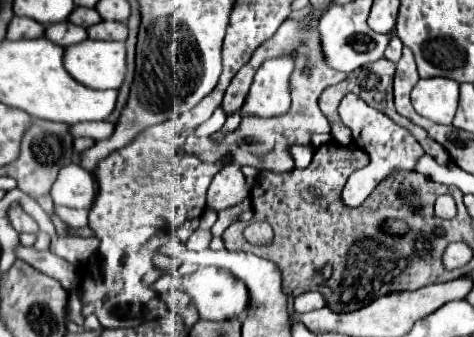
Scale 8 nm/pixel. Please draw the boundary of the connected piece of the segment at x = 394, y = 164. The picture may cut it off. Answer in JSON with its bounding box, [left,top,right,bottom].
[340,93,424,207]

